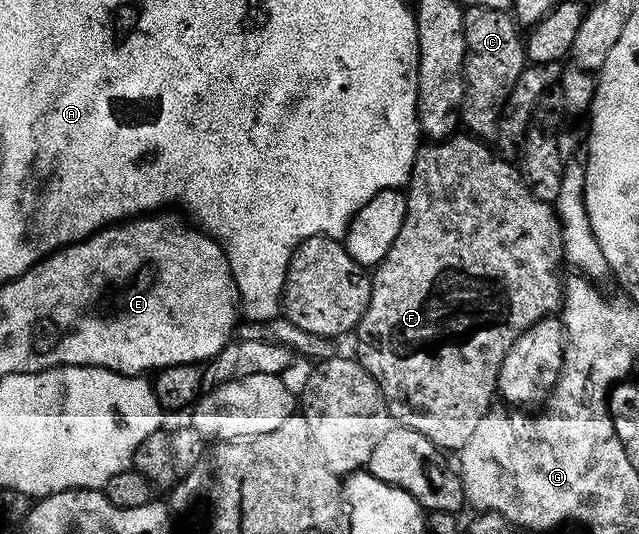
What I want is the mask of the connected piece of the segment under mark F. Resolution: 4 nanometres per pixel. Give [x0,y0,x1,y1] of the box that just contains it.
[356,135,565,451]

